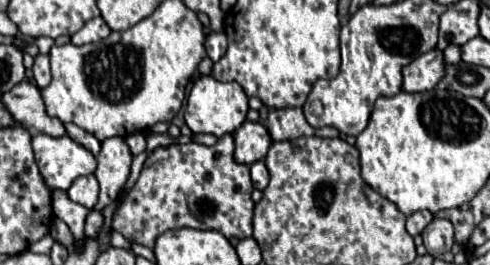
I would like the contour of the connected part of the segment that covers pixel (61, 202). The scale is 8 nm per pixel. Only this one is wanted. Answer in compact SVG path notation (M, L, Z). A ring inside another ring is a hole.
M55 191L53 193L53 211L55 217L65 221L69 225L69 229L73 231L75 239L81 243L83 241L83 225L85 225L85 217L89 213L87 207L81 207L79 203L73 203L65 191Z

